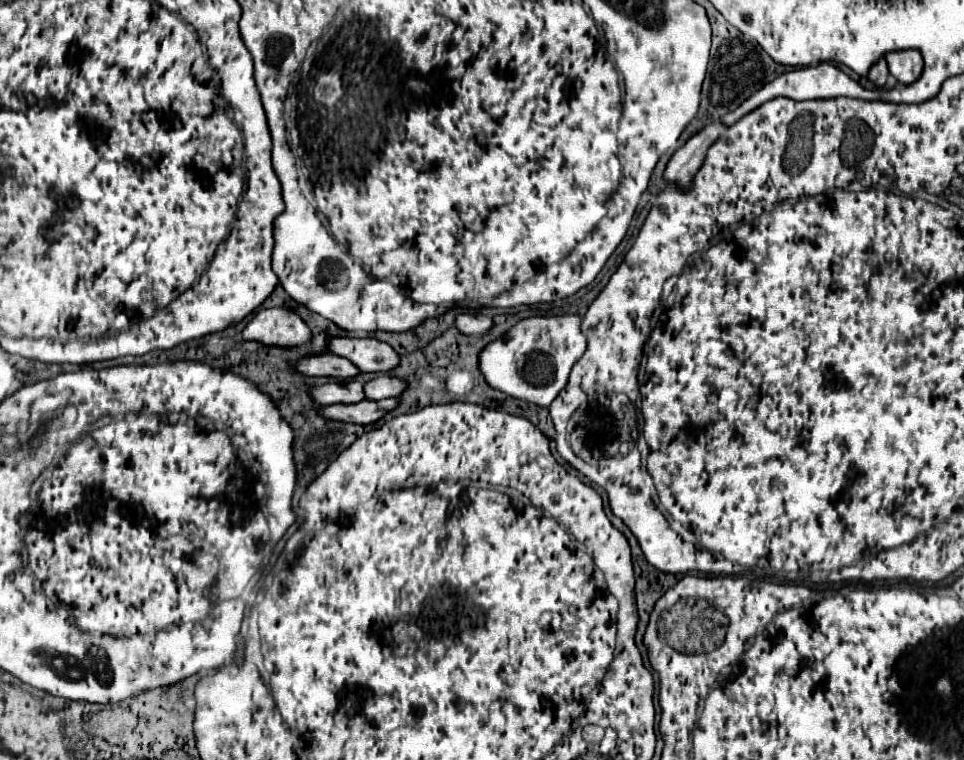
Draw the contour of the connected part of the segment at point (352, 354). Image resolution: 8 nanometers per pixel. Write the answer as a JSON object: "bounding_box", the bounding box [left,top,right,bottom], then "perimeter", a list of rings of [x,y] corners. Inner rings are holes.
{"bounding_box":[330,338,398,372],"perimeter":[[[332,338],[330,352],[348,358],[362,372],[390,372],[398,366],[398,354],[376,338]]]}

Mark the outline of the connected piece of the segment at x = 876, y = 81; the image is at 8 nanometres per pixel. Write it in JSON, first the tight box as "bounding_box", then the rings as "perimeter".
{"bounding_box":[868,60,888,88],"perimeter":[[[880,60],[878,64],[874,64],[872,66],[872,70],[870,70],[870,74],[868,74],[868,80],[876,86],[876,88],[882,88],[884,84],[886,84],[886,80],[888,80],[888,64],[886,64],[886,60]]]}

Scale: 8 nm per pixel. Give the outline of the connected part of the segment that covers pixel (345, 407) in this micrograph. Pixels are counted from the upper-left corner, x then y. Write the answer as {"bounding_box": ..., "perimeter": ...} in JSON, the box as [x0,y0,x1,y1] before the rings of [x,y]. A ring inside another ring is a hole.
{"bounding_box":[320,398,398,424],"perimeter":[[[386,398],[378,402],[362,400],[358,404],[332,404],[332,406],[322,406],[320,412],[330,420],[352,422],[352,424],[374,424],[394,408],[398,408],[398,398]]]}

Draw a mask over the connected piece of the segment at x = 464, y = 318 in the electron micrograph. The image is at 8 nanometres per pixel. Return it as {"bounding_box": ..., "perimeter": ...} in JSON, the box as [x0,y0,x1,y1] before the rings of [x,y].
{"bounding_box":[456,312,494,336],"perimeter":[[[474,312],[474,314],[460,314],[456,318],[456,326],[462,334],[474,336],[474,334],[488,334],[494,326],[492,316],[486,316],[482,312]]]}

